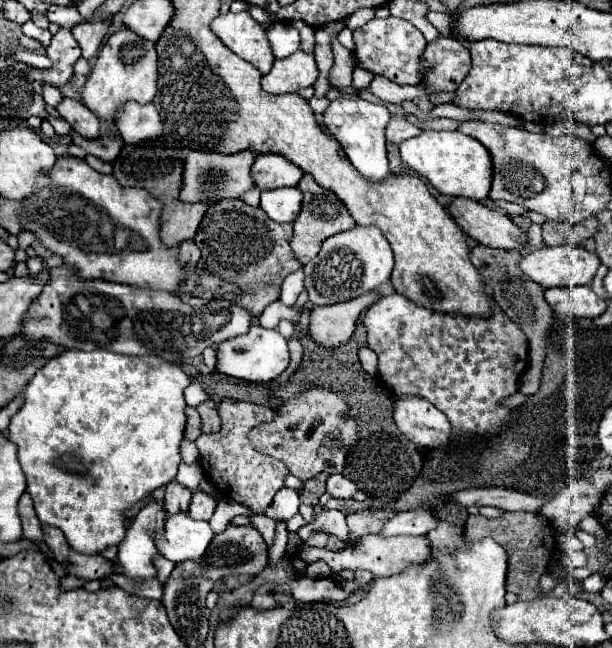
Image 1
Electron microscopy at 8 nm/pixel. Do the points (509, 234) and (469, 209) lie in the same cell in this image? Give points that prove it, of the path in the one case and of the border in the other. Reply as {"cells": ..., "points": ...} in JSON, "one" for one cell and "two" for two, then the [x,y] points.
{"cells":"one","points":[[485,227]]}

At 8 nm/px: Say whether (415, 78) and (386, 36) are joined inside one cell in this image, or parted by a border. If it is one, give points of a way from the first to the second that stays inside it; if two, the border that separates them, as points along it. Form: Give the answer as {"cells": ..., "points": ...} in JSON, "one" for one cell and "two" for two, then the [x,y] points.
{"cells":"one","points":[[411,53]]}

